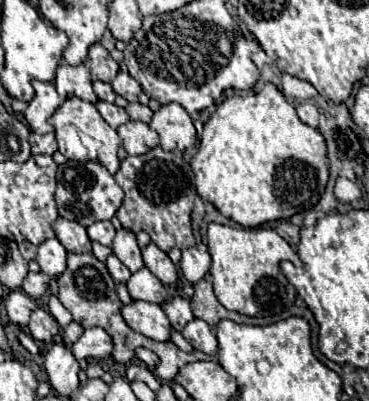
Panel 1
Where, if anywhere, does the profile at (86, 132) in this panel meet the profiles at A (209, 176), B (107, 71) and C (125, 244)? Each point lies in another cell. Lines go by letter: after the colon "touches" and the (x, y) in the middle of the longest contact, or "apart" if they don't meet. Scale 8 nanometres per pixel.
A: apart
B: apart
C: apart

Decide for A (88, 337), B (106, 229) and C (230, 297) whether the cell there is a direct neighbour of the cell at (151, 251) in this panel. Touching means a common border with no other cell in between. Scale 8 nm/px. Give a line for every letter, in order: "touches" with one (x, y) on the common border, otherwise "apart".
A: apart
B: apart
C: apart

